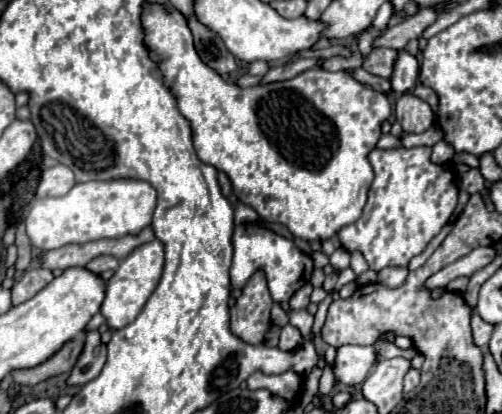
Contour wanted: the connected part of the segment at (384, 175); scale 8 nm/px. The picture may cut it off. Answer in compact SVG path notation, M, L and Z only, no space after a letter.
M423 145L411 149L375 147L369 153L369 163L375 171L375 179L369 187L363 215L339 231L339 241L347 251L361 251L373 271L407 267L451 219L459 195L457 177L449 165L431 163L431 147Z

